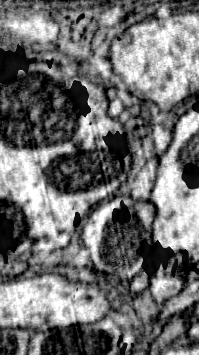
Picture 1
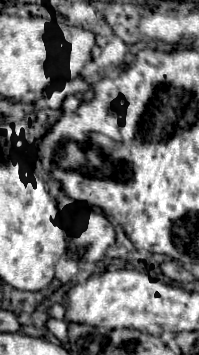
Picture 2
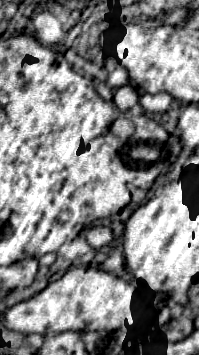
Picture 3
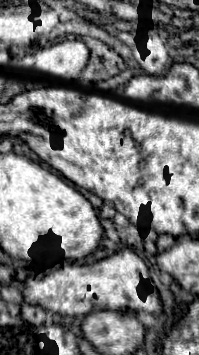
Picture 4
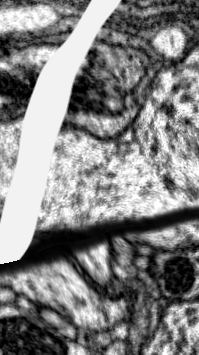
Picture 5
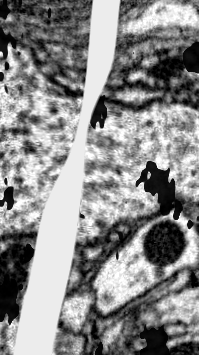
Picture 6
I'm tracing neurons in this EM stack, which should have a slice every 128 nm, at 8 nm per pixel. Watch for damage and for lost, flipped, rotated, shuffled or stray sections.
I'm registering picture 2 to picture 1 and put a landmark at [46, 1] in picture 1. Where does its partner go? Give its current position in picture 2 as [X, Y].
[154, 2]

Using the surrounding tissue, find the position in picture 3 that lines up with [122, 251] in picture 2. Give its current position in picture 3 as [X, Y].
[75, 250]

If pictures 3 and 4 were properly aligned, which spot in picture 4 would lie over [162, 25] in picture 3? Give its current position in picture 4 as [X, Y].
[37, 43]

